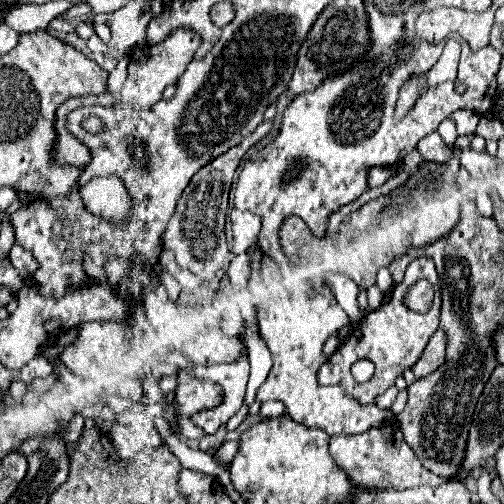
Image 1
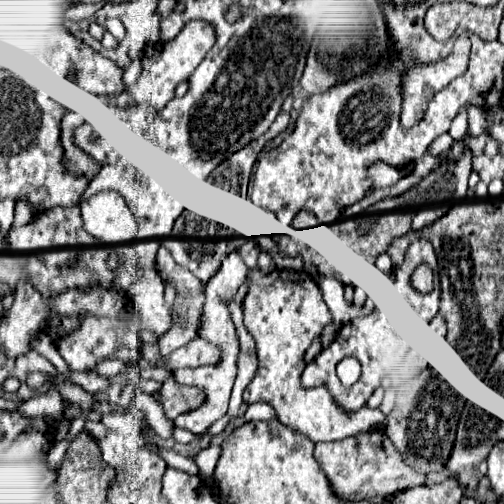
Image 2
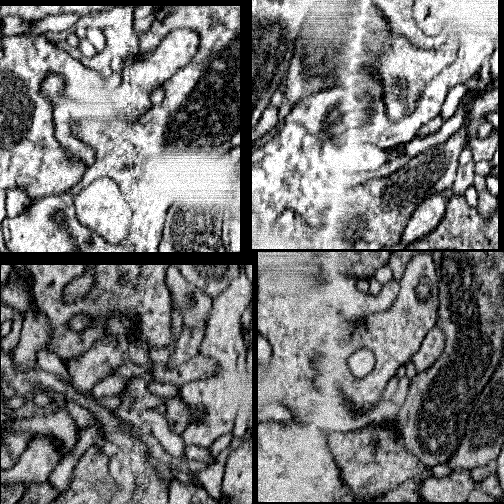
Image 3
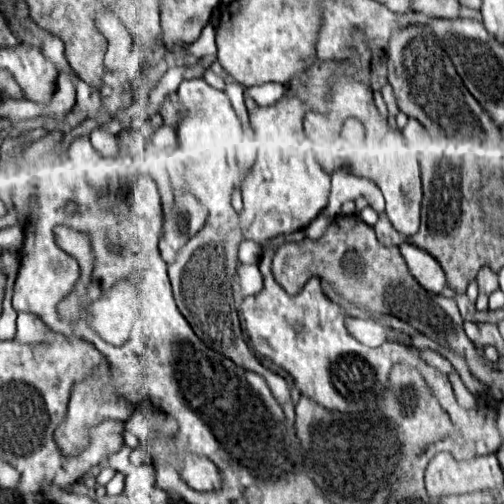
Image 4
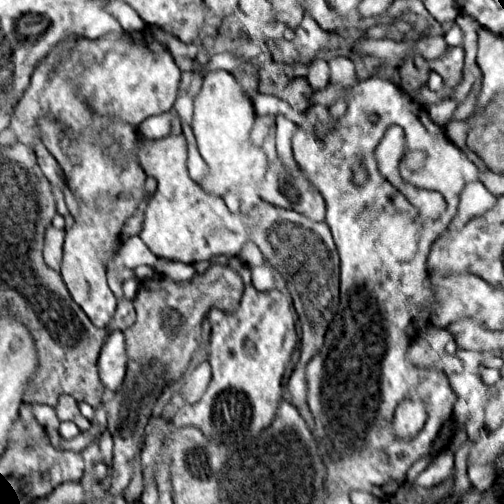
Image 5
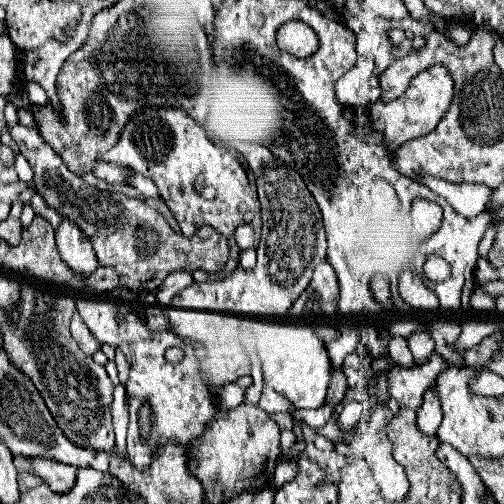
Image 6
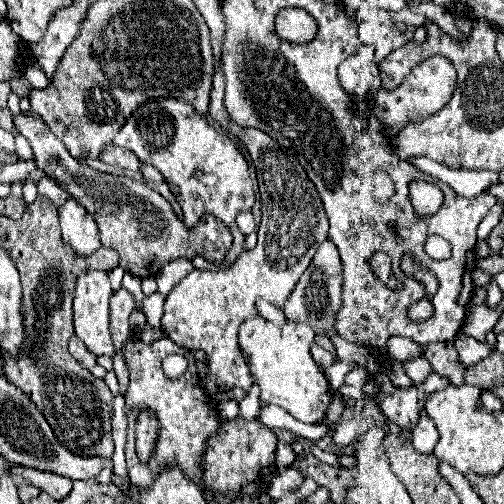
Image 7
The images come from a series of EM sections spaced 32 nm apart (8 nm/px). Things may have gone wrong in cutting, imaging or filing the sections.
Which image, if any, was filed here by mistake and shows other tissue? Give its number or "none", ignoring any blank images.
none

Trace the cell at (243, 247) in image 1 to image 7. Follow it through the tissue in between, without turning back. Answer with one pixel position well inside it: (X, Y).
(245, 221)

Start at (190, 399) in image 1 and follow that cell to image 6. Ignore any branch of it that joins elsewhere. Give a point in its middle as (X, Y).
(337, 386)

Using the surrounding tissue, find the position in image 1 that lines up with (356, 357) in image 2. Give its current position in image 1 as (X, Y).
(370, 355)

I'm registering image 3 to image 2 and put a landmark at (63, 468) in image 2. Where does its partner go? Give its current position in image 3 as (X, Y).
(70, 484)

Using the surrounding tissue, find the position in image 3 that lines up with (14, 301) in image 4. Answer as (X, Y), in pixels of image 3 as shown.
(5, 226)

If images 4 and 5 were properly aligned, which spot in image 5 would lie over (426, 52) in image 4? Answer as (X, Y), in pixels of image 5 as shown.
(0, 177)

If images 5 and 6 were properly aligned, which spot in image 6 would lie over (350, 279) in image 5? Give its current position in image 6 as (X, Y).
(321, 191)

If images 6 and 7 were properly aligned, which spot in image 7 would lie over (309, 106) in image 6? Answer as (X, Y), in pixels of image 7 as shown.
(310, 94)

